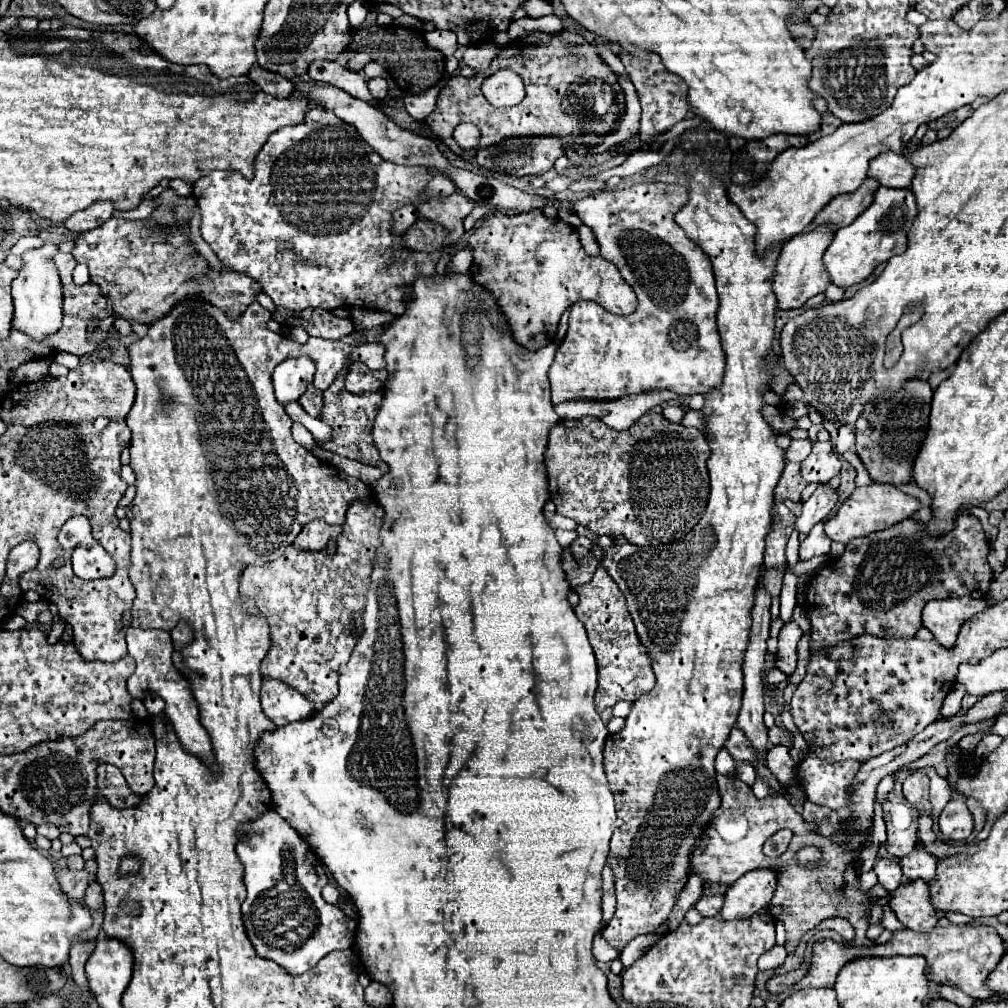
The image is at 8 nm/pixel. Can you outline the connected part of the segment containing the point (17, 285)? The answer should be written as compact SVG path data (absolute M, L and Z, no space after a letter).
M44 242L40 248L32 248L22 254L22 268L18 278L12 282L14 298L14 320L12 326L26 332L34 340L42 340L46 334L52 334L62 326L62 284L54 256L58 254L58 244Z

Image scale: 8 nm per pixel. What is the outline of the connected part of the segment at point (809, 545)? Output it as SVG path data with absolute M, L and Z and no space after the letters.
M820 521L810 530L808 538L804 542L800 542L800 560L808 560L812 556L828 554L830 544L832 544L832 540L826 536L824 522Z

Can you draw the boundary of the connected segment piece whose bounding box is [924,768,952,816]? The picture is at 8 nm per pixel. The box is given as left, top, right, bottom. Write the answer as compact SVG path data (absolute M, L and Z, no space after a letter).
M924 768L924 772L930 778L930 806L932 806L932 814L939 816L942 808L946 806L946 802L950 800L950 784L946 782L946 778L940 778L936 774L934 768Z

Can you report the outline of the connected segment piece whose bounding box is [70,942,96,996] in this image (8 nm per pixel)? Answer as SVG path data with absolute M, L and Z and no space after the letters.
M82 942L82 946L72 946L72 950L70 950L70 972L72 972L72 980L88 996L92 996L92 992L90 992L90 986L88 986L88 978L86 978L86 972L84 972L84 964L90 958L90 954L94 952L94 946L96 946L96 942Z

